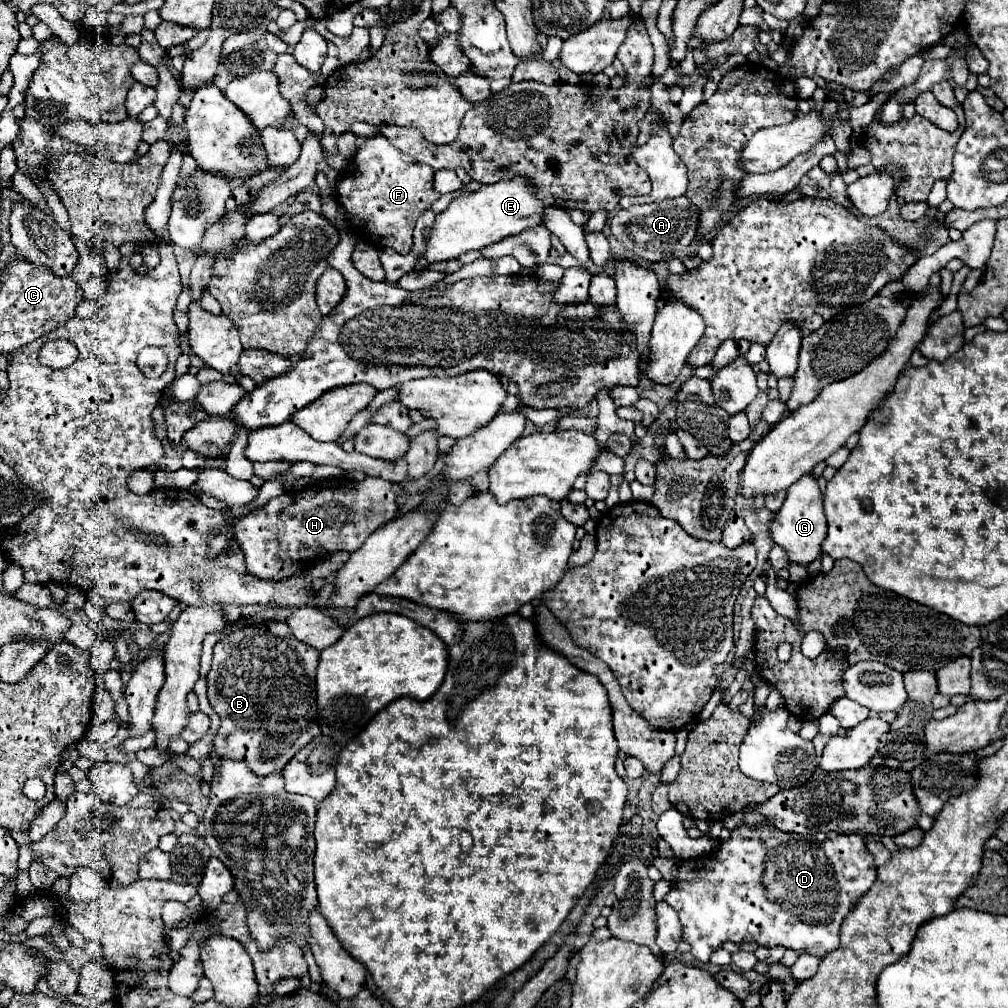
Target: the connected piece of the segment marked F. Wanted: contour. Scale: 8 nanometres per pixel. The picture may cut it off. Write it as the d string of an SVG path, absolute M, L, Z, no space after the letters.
M384 135L366 139L350 161L338 185L338 201L348 213L350 229L364 241L392 247L406 255L412 249L412 231L418 217L440 197L432 187L434 169L398 151Z

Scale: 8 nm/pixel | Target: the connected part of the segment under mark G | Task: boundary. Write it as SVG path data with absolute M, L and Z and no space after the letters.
M812 473L804 475L802 481L798 481L796 485L792 485L788 489L784 505L776 513L776 517L770 525L770 531L772 531L774 543L778 543L786 549L790 561L808 565L818 557L820 545L826 539L826 513L824 513L824 495L818 487L818 479Z

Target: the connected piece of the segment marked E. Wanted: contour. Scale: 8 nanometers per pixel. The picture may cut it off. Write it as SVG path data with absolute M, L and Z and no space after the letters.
M510 177L504 181L498 181L494 185L482 185L478 191L466 197L454 199L446 211L442 211L428 237L428 247L424 257L416 263L416 271L426 269L434 261L450 261L458 257L460 253L482 249L490 243L496 243L504 237L516 235L524 229L536 227L544 223L544 211L548 205L544 205L536 197L536 187L530 183L528 177Z

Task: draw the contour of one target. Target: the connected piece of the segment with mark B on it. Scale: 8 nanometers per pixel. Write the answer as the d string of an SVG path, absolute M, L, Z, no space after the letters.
M266 621L236 631L214 645L212 669L208 673L208 701L220 715L220 729L214 739L214 751L220 759L242 761L256 775L280 773L286 763L312 739L320 737L316 703L316 667L320 653L298 641L292 629L280 621Z

